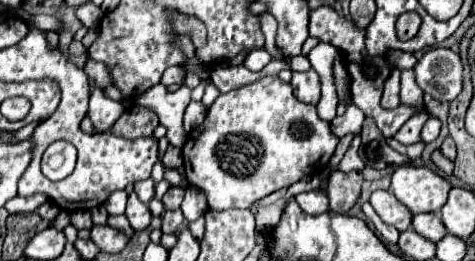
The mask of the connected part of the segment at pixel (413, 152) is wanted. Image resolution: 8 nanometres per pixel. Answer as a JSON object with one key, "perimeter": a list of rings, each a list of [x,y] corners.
{"perimeter":[[[388,138],[386,140],[396,152],[400,152],[400,154],[404,154],[404,156],[408,156],[410,160],[414,160],[414,158],[420,158],[422,156],[422,150],[424,150],[424,144],[422,142],[418,142],[418,144],[412,144],[412,146],[404,146],[404,144],[400,144],[400,142],[396,142],[394,138]]]}

